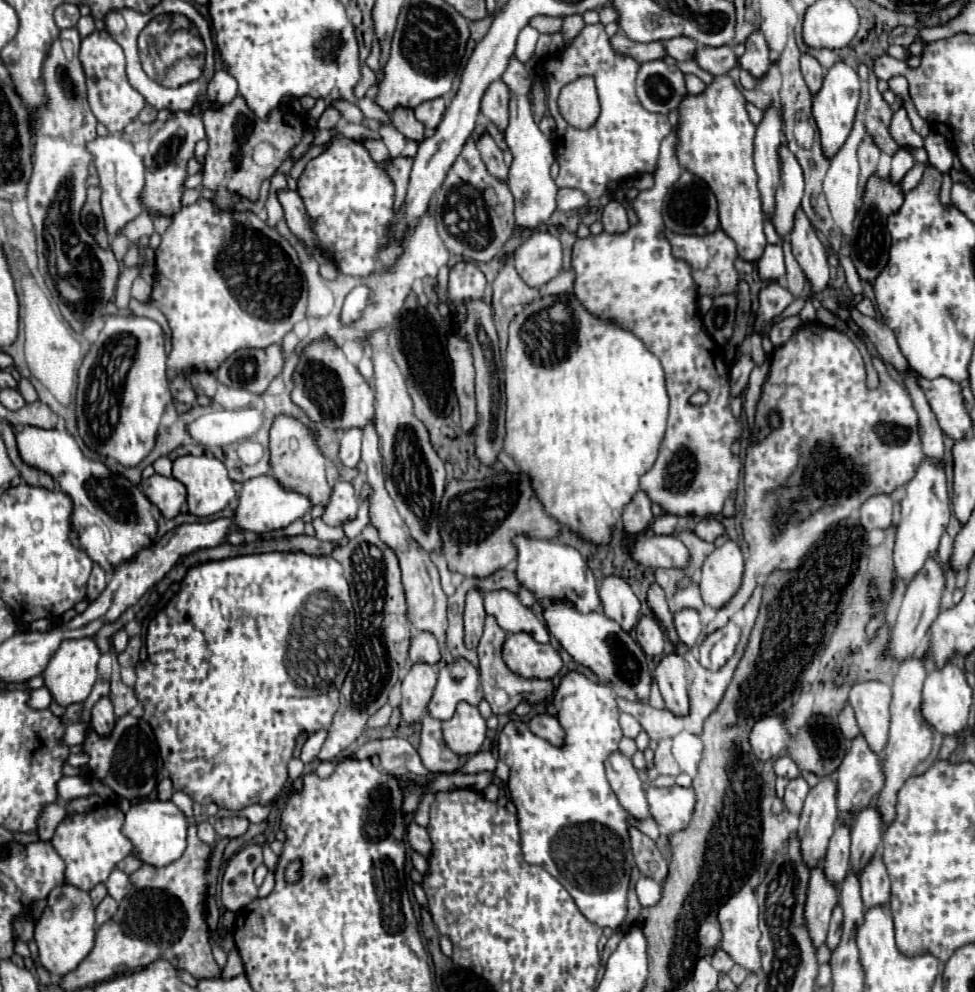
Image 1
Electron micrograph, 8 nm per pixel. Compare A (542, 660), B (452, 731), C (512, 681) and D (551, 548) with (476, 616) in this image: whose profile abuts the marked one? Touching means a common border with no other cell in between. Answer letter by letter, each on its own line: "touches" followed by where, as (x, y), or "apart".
A: apart
B: apart
C: touches (482, 631)
D: apart

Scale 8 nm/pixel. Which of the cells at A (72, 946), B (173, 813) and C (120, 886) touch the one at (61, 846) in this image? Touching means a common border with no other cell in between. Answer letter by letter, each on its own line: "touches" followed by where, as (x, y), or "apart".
A: touches (76, 887)
B: touches (126, 836)
C: touches (110, 873)

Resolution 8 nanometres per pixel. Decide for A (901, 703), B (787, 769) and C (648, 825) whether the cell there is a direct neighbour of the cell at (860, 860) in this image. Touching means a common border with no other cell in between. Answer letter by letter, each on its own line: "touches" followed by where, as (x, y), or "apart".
A: touches (881, 815)
B: apart
C: apart

